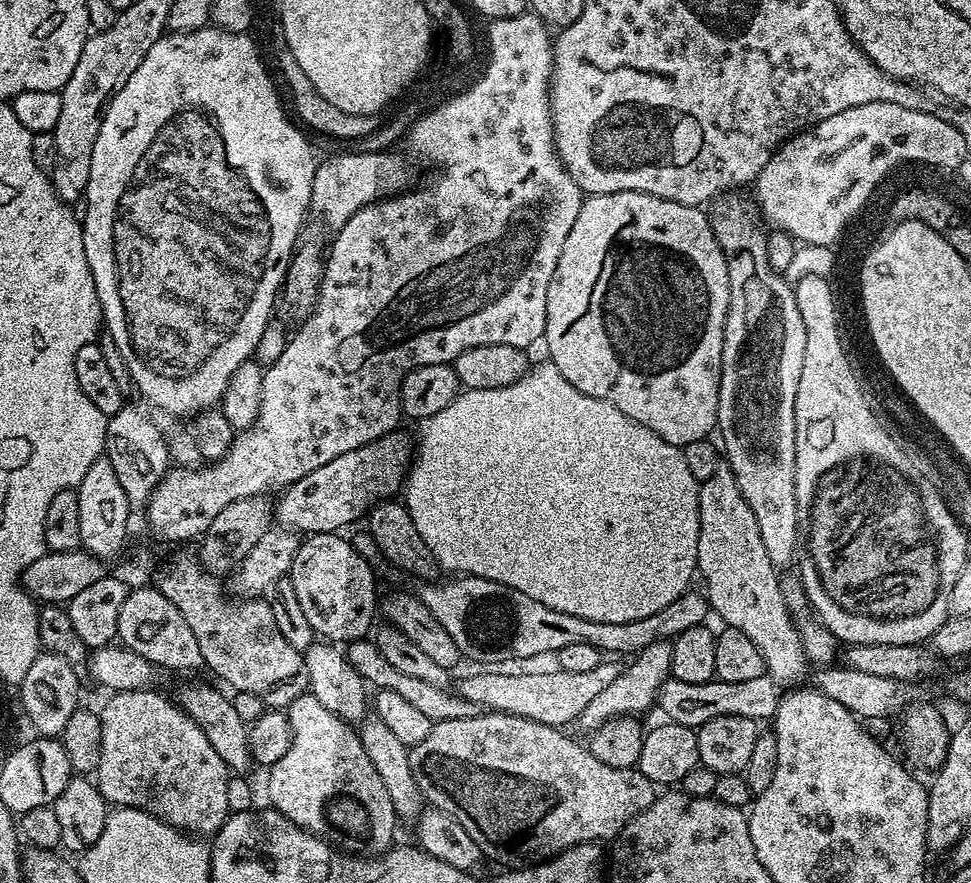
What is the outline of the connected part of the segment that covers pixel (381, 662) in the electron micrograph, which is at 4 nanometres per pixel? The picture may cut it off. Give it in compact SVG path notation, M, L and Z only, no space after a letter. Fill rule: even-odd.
M371 639L351 641L347 645L346 655L350 666L358 670L365 684L376 690L394 690L402 699L409 701L420 711L425 718L430 718L433 724L438 722L450 722L454 718L474 718L481 715L482 709L474 702L462 698L460 693L449 690L432 682L422 682L422 678L413 678L410 674L401 674L398 669L377 650L375 643Z

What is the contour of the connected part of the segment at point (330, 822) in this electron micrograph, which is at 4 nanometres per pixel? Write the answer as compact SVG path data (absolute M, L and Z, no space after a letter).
M310 694L294 698L286 711L290 733L288 749L267 769L267 803L290 818L290 822L322 837L339 851L358 856L379 856L387 852L395 841L392 839L396 836L398 817L390 794L386 794L386 785L378 778L378 770L374 770L370 758L366 758L366 750L362 750L359 731L349 721L338 718L338 714L330 714L330 710Z

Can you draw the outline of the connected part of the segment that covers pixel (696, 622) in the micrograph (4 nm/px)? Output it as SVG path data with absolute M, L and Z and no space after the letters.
M457 575L455 578L444 578L437 584L424 582L418 595L420 600L438 618L442 630L454 638L461 657L465 661L477 660L480 666L500 666L503 660L528 660L531 656L555 654L562 646L574 646L577 642L586 642L594 646L601 654L617 652L620 656L635 657L650 642L665 638L674 638L691 628L699 628L710 616L710 605L707 595L700 596L695 590L684 592L670 606L634 622L590 622L578 618L574 612L562 614L562 610L550 610L542 602L534 602L530 594L514 590L505 584L499 584L486 578Z

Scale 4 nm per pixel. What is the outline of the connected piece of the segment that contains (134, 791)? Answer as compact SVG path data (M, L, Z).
M148 688L134 689L129 692L117 692L109 695L107 698L108 705L99 709L100 721L102 722L102 758L98 762L94 773L94 779L98 790L102 794L102 798L108 801L109 805L117 808L134 808L138 810L146 810L150 814L154 814L159 820L166 821L170 826L180 829L181 832L195 834L200 838L211 837L228 819L230 813L226 806L226 782L228 781L230 770L222 762L222 758L218 758L218 754L214 750L214 746L210 742L210 738L206 738L206 734L202 734L202 730L198 726L198 722L194 722L194 718L190 718L184 713L175 702L175 699L163 696L160 692L154 692Z

